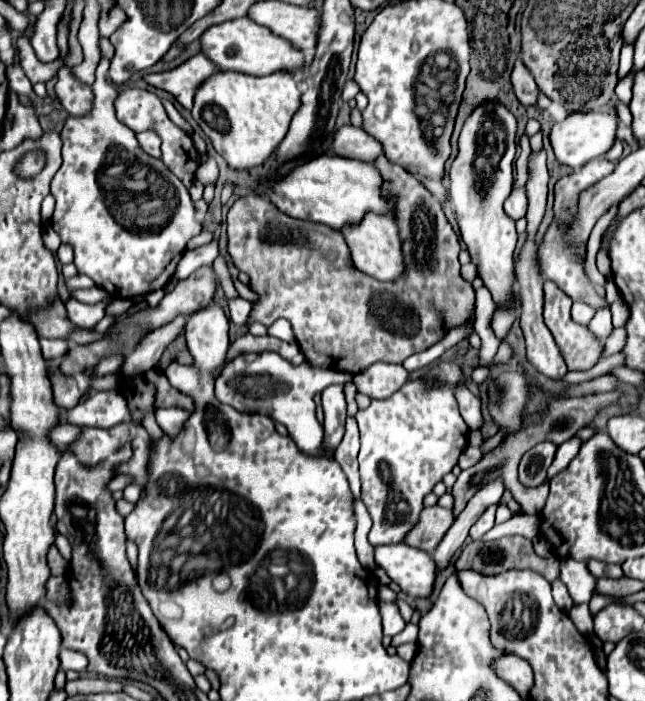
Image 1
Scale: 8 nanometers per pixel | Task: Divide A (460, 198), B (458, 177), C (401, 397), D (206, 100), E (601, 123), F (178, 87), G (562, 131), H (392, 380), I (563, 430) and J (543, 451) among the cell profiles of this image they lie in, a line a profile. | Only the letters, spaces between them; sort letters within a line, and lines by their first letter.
A B
C
D
E G
F
H
I
J

